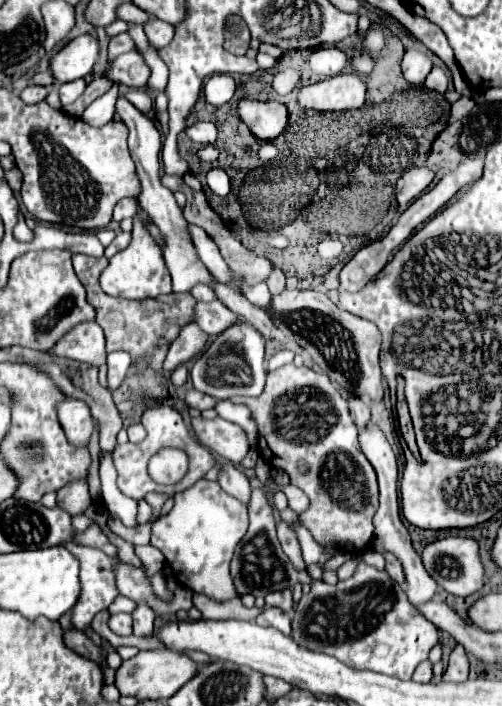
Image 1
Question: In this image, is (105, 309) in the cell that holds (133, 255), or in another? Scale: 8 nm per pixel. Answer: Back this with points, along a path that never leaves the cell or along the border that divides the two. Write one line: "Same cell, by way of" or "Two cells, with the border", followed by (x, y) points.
Two cells, with the border (109, 259), (108, 267), (102, 272), (99, 279), (100, 286), (106, 294), (128, 300), (145, 300), (170, 294), (173, 291)

